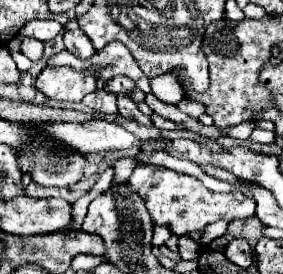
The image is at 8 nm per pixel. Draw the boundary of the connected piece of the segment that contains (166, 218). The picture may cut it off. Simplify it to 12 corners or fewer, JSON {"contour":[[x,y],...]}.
{"contour":[[136,166],[128,178],[154,226],[176,236],[256,202],[216,194],[188,174]]}

